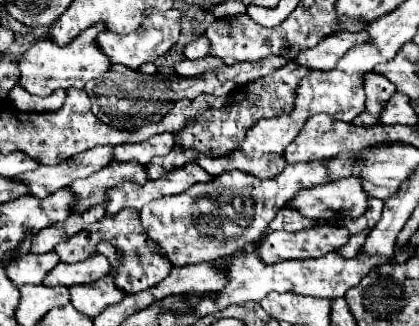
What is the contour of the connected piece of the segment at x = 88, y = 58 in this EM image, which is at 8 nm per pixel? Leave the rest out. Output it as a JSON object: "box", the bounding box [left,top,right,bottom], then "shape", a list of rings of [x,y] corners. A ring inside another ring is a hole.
{"box":[18,25,110,97],"shape":[[[92,25],[82,31],[72,43],[60,47],[50,39],[36,41],[18,61],[20,61],[20,81],[18,85],[24,87],[28,93],[38,97],[48,97],[56,89],[72,89],[84,87],[90,79],[100,77],[110,69],[110,59],[96,47],[96,35],[104,31],[104,25]]]}

